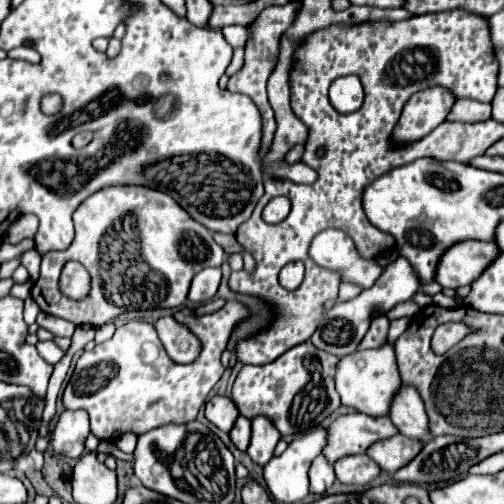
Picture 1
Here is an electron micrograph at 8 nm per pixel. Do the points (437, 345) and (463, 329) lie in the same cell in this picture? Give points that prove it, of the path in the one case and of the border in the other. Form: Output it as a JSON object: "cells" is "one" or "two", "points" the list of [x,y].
{"cells":"one","points":[[450,339]]}

